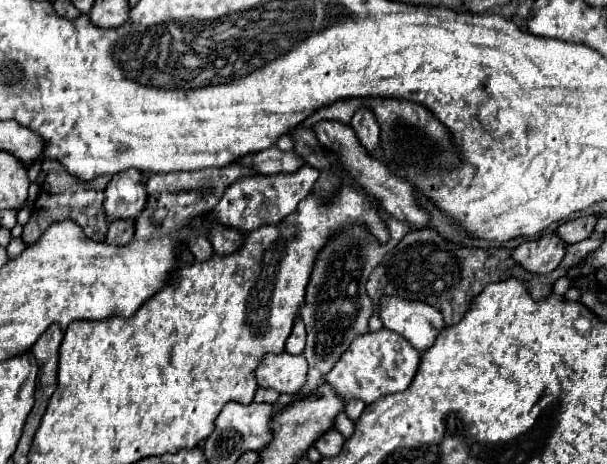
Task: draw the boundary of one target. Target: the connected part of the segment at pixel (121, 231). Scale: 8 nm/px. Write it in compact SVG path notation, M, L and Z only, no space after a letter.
M114 219L108 227L108 235L106 235L106 243L110 245L126 245L130 243L134 237L134 223L126 221L126 219Z

